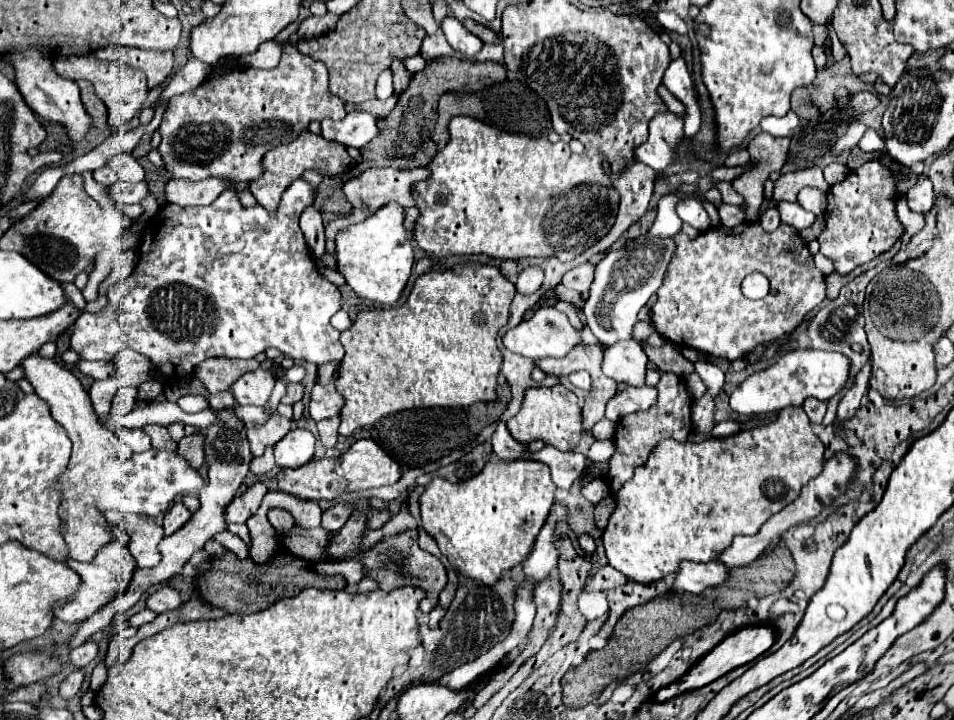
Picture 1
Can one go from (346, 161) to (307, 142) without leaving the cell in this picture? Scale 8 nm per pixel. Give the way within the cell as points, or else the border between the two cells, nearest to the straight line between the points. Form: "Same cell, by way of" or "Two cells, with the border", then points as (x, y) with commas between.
Same cell, by way of (328, 147)

